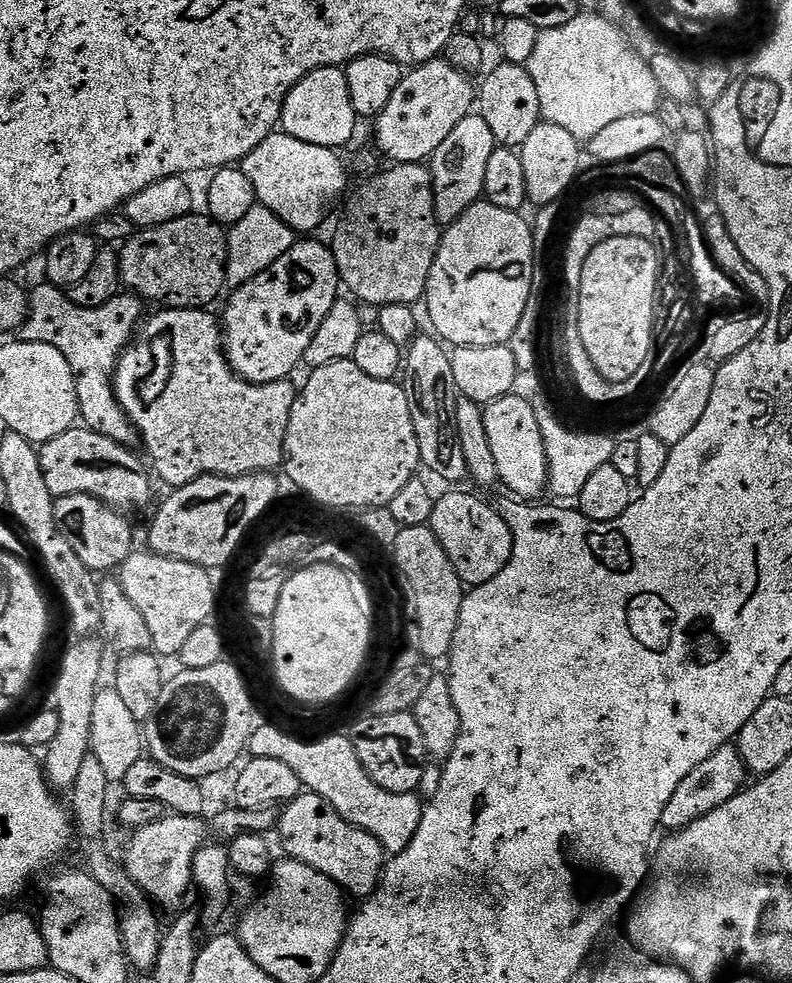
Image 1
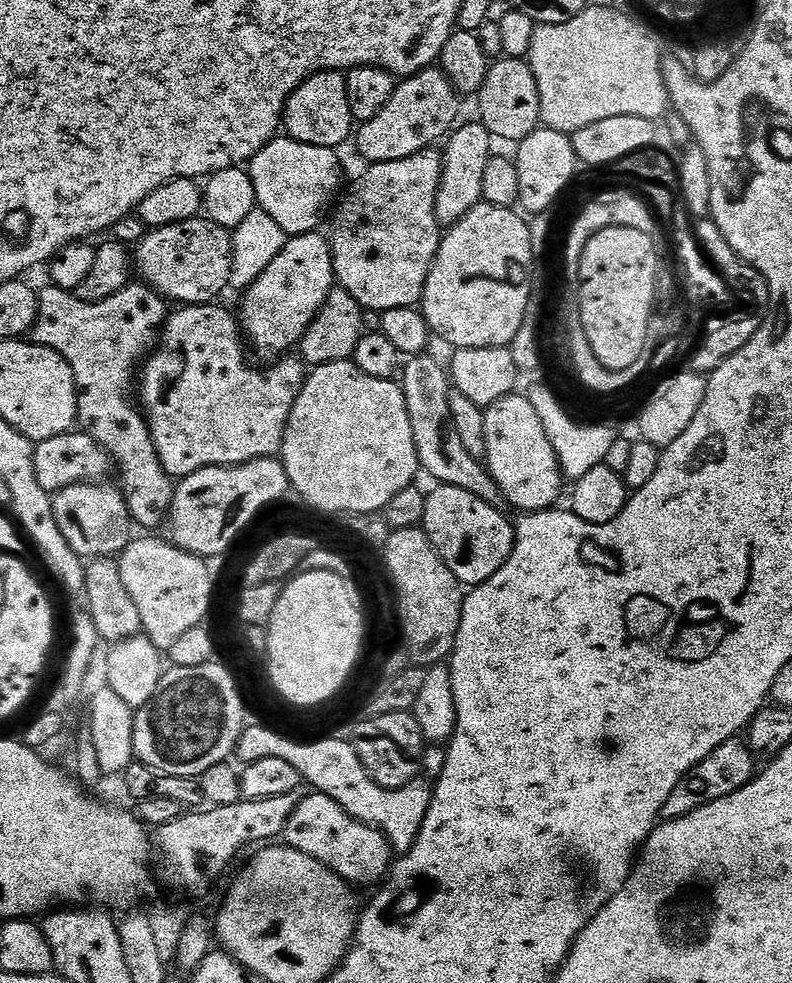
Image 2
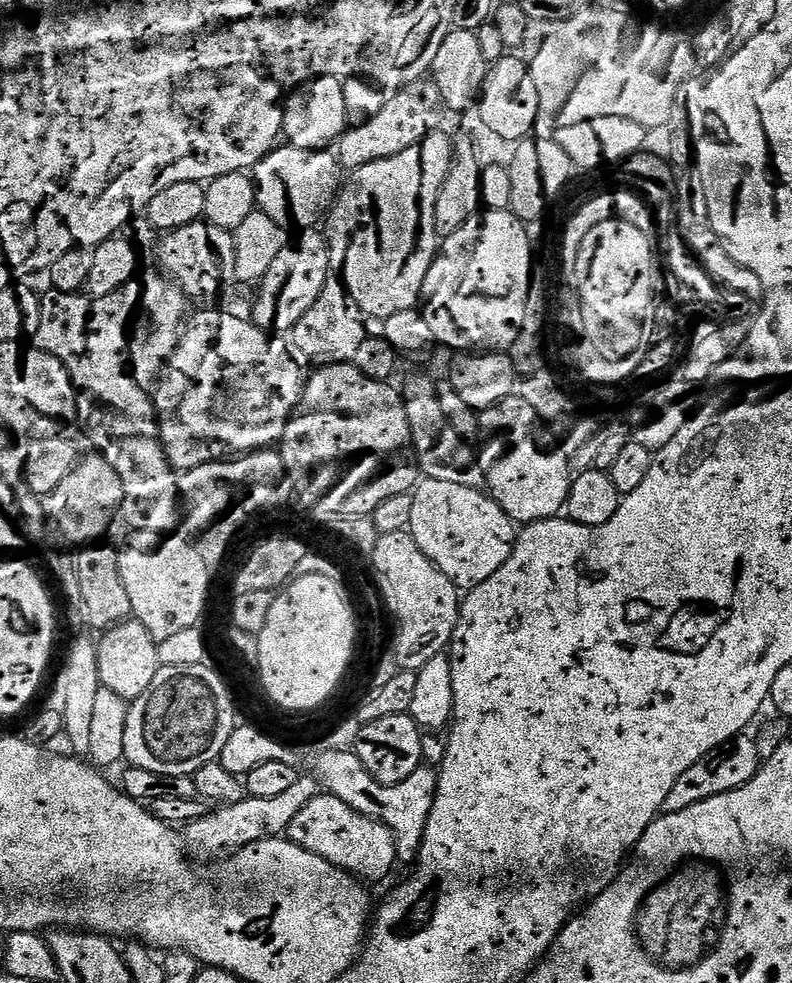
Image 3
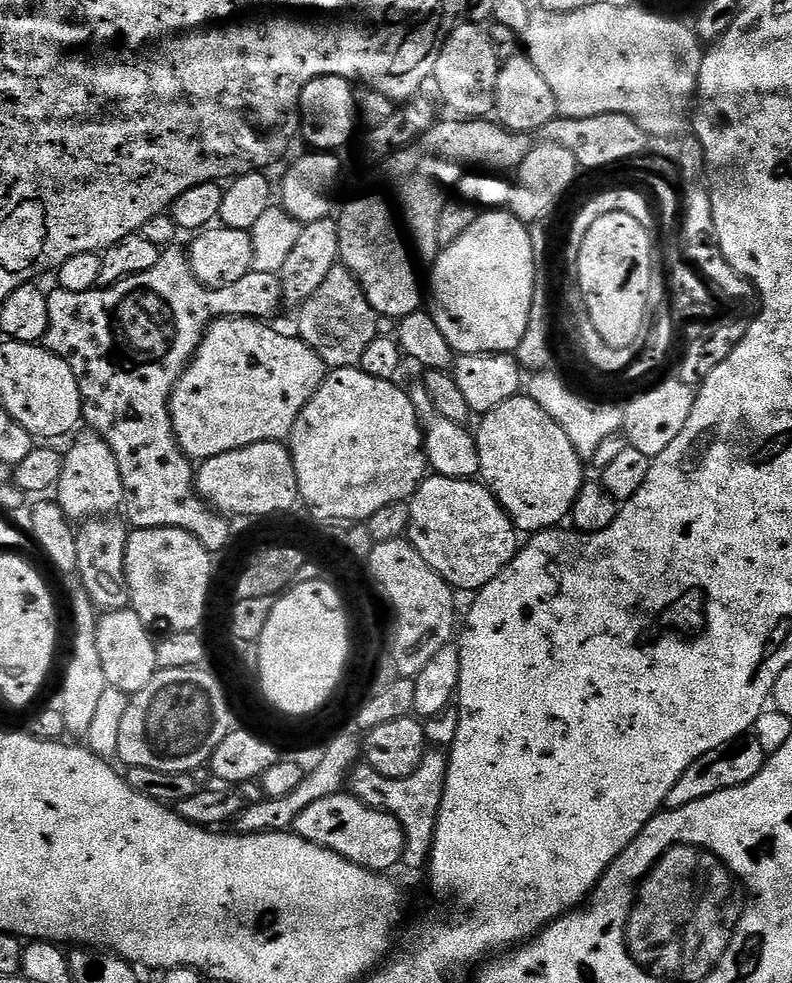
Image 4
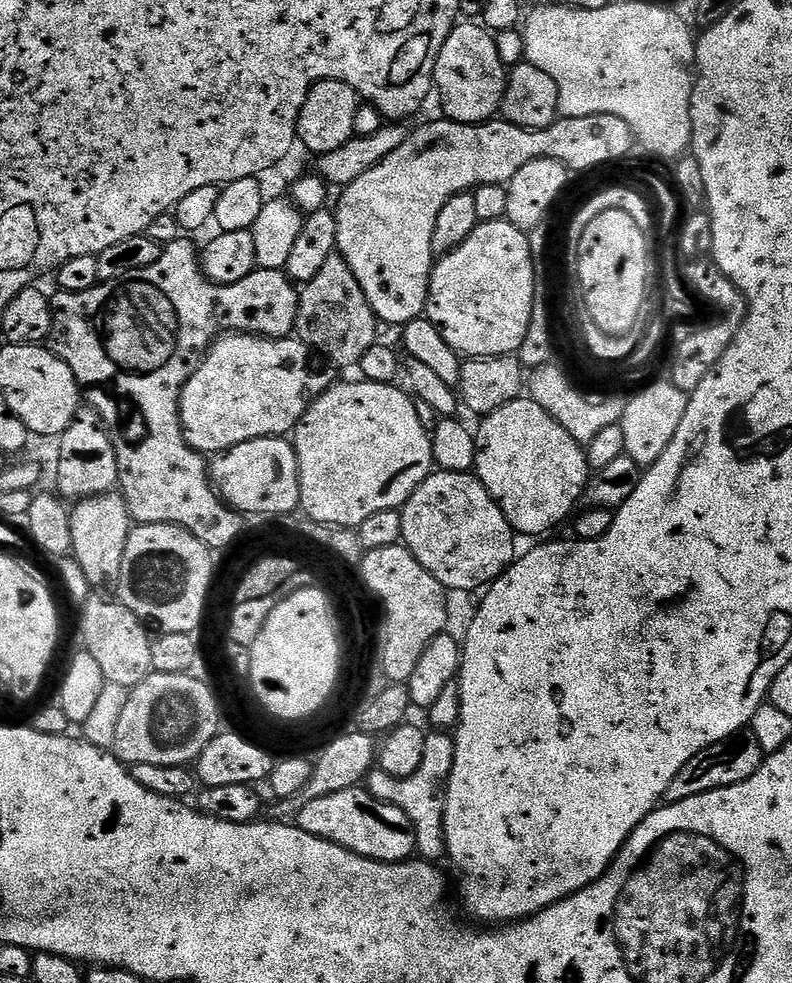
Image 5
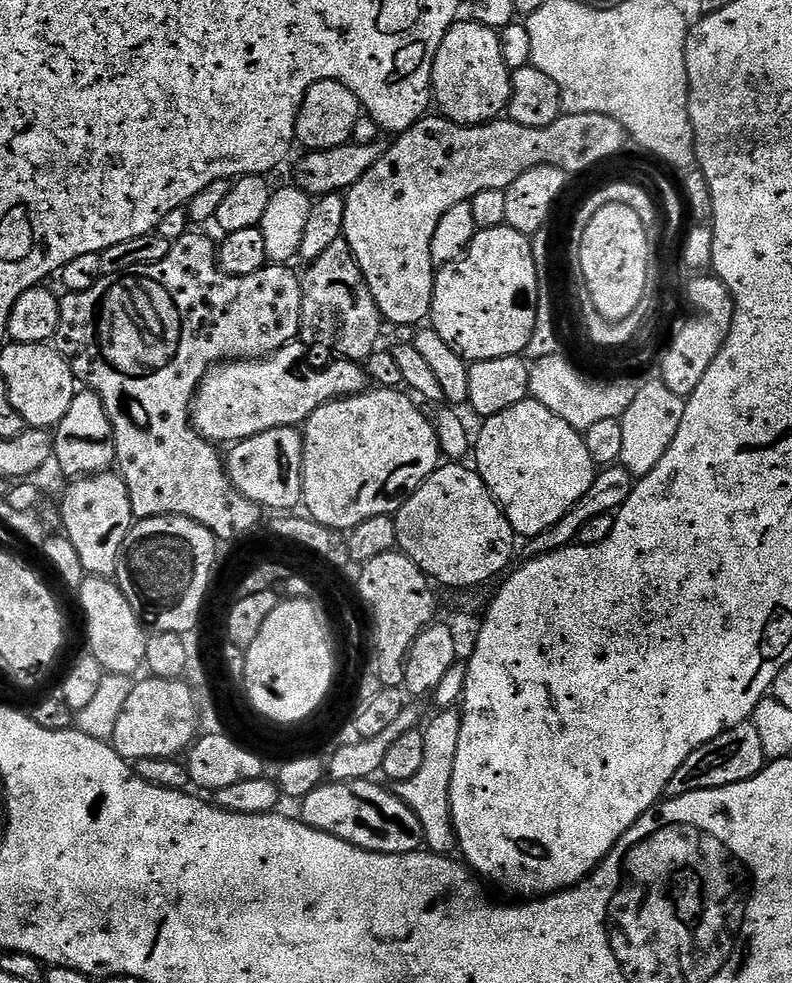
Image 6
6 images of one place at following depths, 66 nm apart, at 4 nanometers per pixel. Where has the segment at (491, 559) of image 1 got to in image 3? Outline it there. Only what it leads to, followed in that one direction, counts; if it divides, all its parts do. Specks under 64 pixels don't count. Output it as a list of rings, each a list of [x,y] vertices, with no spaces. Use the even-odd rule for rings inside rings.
[[[427,478],[421,479],[412,492],[414,498],[414,511],[410,514],[410,526],[414,542],[418,542],[418,550],[450,578],[456,587],[461,590],[477,588],[486,582],[486,578],[494,578],[498,570],[510,558],[510,554],[516,545],[518,535],[517,525],[498,506],[498,502],[492,499],[487,491],[471,488],[470,486],[458,486],[455,482],[438,482]]]

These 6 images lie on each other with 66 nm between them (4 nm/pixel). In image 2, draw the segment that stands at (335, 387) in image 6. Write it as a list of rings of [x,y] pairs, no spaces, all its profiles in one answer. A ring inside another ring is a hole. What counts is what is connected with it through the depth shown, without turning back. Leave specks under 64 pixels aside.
[[[213,302],[211,304],[193,304],[191,306],[177,307],[164,321],[164,327],[158,336],[158,343],[155,345],[151,355],[143,361],[142,371],[138,376],[138,400],[146,413],[152,441],[158,450],[158,458],[162,462],[166,474],[173,478],[183,478],[203,468],[218,468],[234,464],[245,464],[251,460],[266,460],[279,457],[284,446],[284,428],[288,425],[290,410],[294,406],[294,402],[298,398],[306,379],[305,365],[296,358],[293,358],[293,360],[288,360],[292,358],[280,358],[267,366],[260,366],[264,368],[251,368],[248,365],[248,356],[244,353],[246,340],[242,335],[242,329],[237,317],[233,313],[231,316],[226,309],[219,308],[220,306],[219,303]]]

